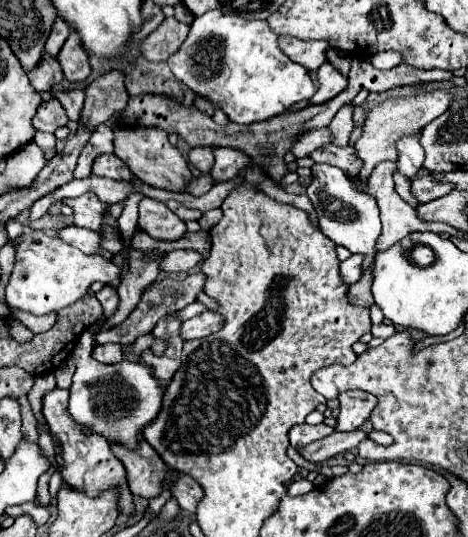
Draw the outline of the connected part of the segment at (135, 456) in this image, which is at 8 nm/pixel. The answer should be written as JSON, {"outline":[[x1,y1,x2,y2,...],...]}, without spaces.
{"outline":[[139,440,137,450,129,450,121,444,111,444,111,450,123,462,127,470,127,484,133,494,153,498,161,492,167,466,145,440]]}

